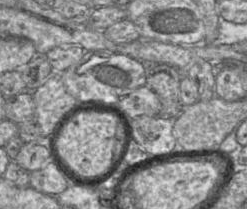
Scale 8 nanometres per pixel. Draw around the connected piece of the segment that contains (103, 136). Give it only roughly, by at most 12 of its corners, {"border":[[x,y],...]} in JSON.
{"border":[[81,112],[57,156],[77,177],[102,177],[119,150],[114,114]]}

